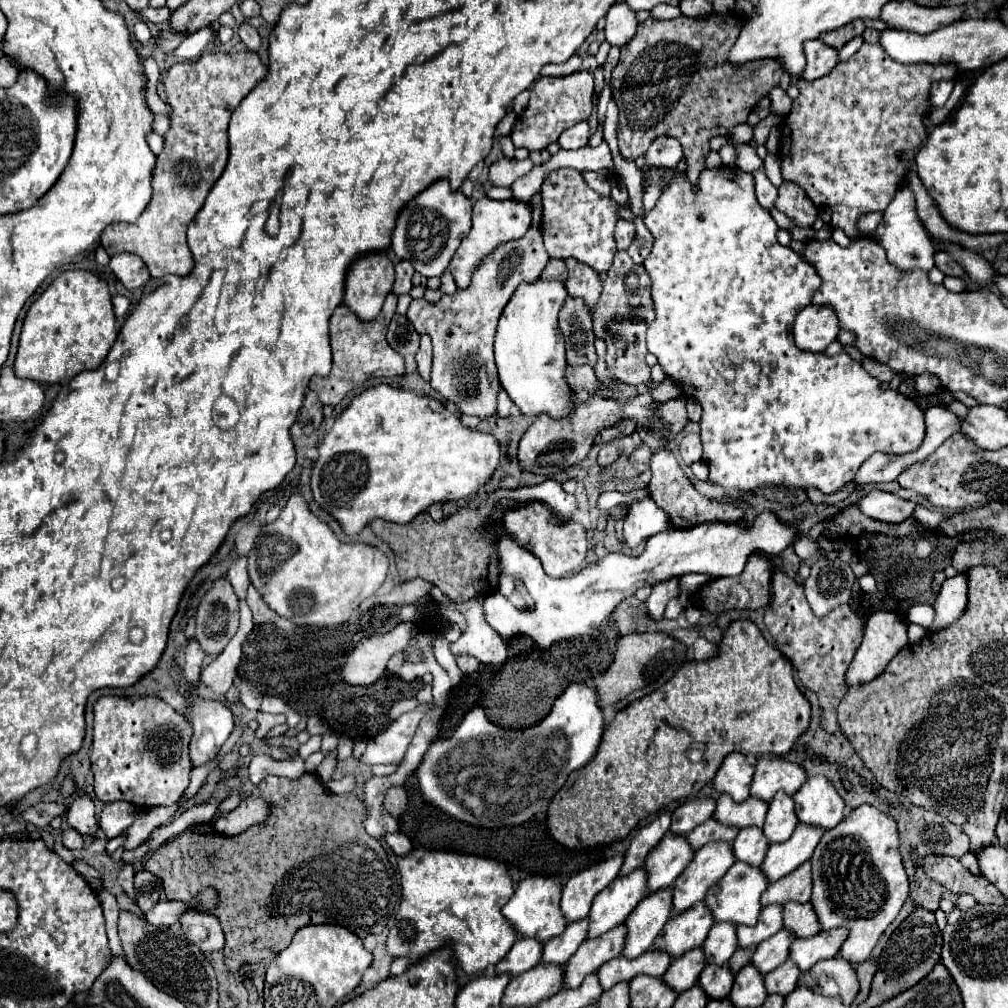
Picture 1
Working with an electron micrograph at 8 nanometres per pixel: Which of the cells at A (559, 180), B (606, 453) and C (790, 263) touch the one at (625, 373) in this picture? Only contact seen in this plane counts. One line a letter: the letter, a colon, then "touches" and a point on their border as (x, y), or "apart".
A: touches (612, 260)
B: apart
C: touches (653, 306)

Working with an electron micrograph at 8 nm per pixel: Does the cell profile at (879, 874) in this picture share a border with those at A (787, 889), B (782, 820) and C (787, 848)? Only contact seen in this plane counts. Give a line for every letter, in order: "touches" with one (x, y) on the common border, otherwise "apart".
A: touches (811, 879)
B: apart
C: touches (817, 844)

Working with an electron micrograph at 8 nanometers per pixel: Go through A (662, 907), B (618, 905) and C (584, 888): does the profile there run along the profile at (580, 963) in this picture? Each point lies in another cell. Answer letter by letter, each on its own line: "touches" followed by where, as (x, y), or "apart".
A: touches (625, 938)
B: touches (605, 932)
C: apart

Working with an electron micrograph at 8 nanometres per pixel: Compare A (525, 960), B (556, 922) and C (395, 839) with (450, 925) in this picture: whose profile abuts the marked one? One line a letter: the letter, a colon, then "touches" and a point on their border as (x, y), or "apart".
A: touches (505, 954)
B: touches (505, 916)
C: touches (406, 853)

